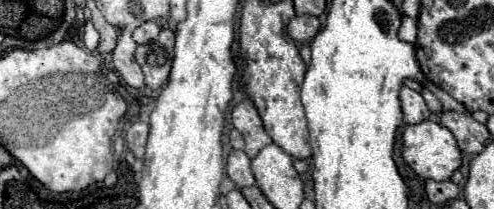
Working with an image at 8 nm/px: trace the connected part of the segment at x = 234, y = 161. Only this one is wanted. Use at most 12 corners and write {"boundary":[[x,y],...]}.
{"boundary":[[245,151],[227,157],[227,175],[237,187],[255,185]]}

